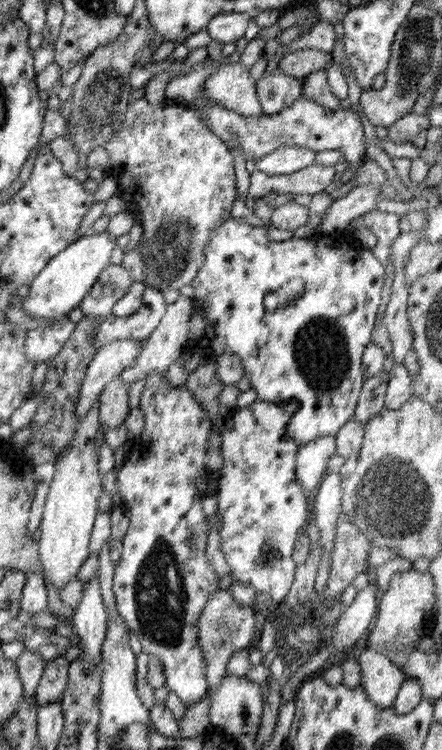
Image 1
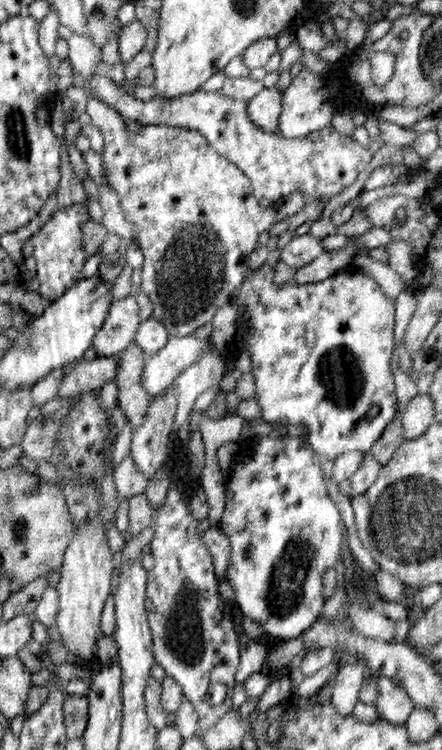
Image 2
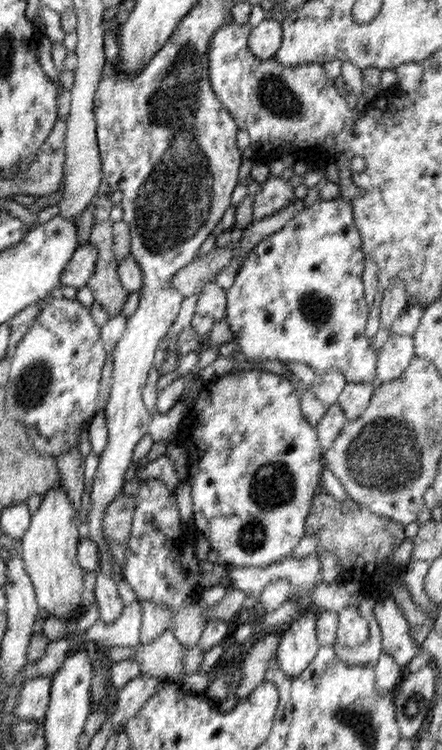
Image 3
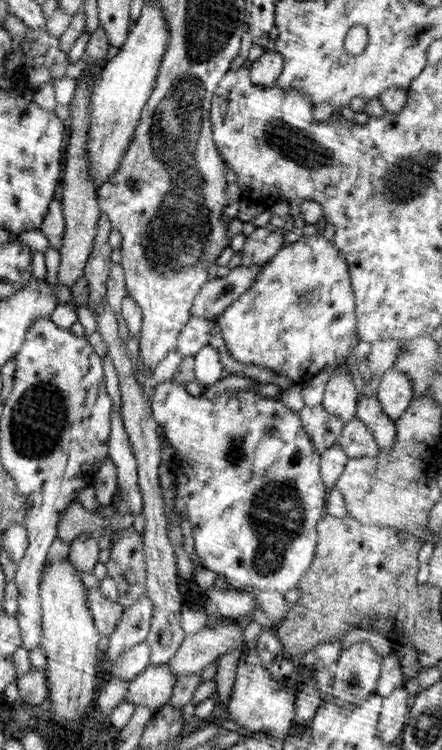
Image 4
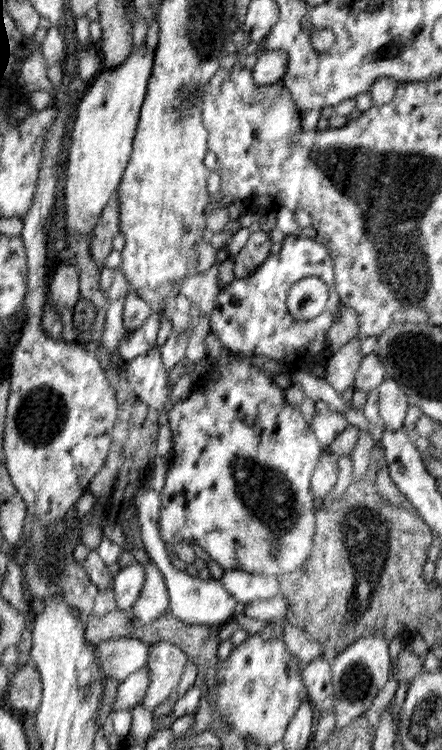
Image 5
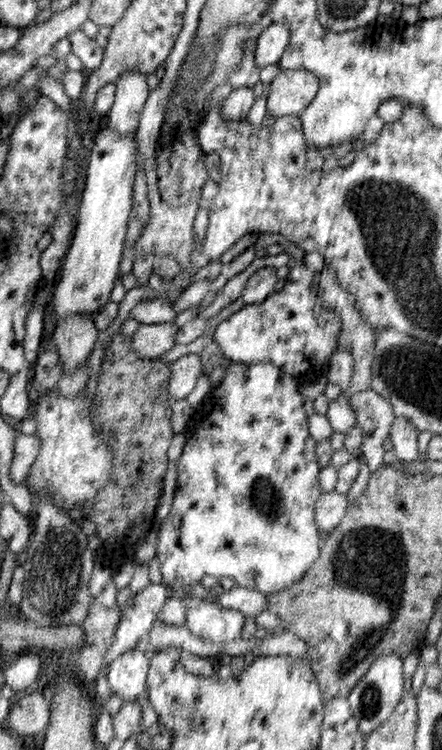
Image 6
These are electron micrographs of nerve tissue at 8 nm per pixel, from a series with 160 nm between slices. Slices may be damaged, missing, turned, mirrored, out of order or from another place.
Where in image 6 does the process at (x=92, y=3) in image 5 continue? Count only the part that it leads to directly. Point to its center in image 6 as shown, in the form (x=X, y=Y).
(x=108, y=7)

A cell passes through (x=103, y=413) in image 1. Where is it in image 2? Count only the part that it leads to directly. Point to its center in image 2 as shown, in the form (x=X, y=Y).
(x=133, y=399)

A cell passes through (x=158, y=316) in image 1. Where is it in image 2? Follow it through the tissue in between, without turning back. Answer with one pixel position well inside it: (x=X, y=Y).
(x=88, y=376)

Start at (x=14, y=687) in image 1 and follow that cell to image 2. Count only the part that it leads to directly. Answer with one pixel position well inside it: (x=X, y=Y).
(x=13, y=683)

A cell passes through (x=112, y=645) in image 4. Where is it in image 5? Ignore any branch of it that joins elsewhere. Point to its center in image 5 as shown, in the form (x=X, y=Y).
(x=154, y=602)

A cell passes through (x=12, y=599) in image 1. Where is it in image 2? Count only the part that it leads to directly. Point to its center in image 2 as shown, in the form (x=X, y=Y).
(x=6, y=639)

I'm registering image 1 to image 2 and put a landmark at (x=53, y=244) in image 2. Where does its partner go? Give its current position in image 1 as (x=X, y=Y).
(x=34, y=213)

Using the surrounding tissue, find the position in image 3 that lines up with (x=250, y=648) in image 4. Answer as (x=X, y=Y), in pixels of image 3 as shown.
(x=239, y=613)

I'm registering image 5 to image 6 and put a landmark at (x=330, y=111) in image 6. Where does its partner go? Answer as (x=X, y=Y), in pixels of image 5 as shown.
(x=316, y=83)

